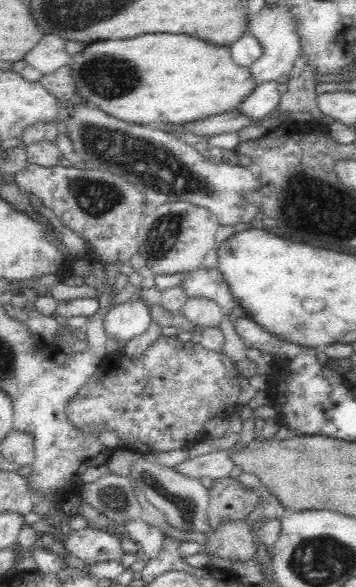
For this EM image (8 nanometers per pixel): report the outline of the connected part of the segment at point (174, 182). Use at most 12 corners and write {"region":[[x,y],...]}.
{"region":[[79,103],[74,157],[125,178],[147,213],[175,200],[253,221],[255,168]]}

